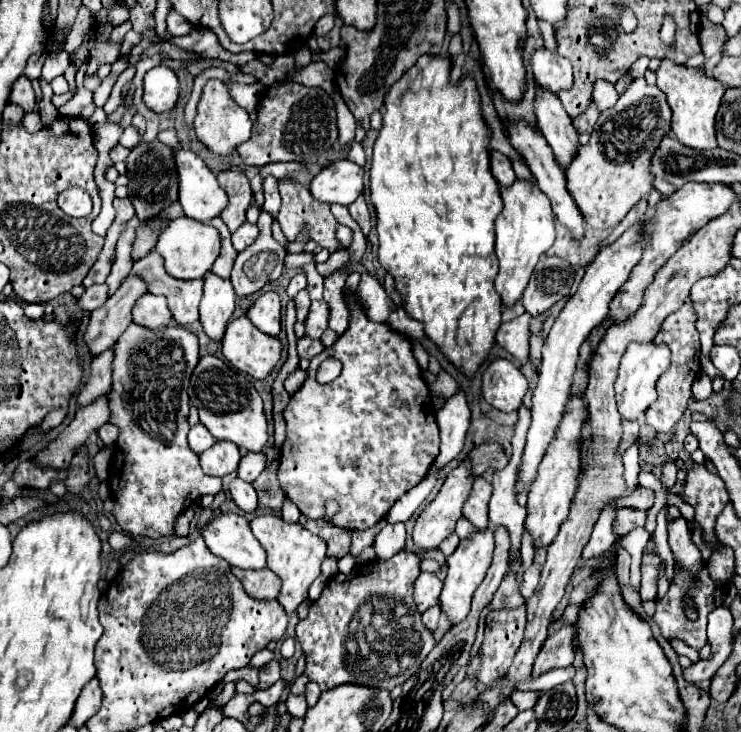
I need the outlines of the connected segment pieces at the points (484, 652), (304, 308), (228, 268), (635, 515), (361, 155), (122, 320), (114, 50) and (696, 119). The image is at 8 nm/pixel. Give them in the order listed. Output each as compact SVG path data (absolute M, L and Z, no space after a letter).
M525 604L519 608L501 608L487 614L485 638L479 648L481 666L477 670L477 680L489 684L503 678L509 670L513 656L523 640L523 630L527 624Z
M301 290L295 296L295 306L297 306L297 320L303 324L305 322L305 316L309 314L309 306L311 306L311 298L309 298L309 292L307 290Z
M217 218L217 220L211 220L211 224L219 230L219 236L221 236L221 254L215 260L215 264L213 264L213 272L229 278L229 274L231 274L233 268L233 262L237 258L237 250L231 248L231 232L225 226L225 222L221 218Z
M621 508L617 518L615 518L615 526L613 526L613 534L617 538L625 536L627 532L631 532L637 526L645 526L647 520L647 512L645 510L637 510L637 508Z
M352 143L352 148L348 153L347 159L361 167L364 167L366 163L366 155L362 146L359 143Z
M129 278L125 280L119 290L97 310L91 312L91 320L85 328L83 342L87 344L93 356L99 356L107 348L111 348L117 338L125 332L131 324L131 308L147 288L141 280Z
M95 42L91 48L91 60L85 70L85 76L93 76L97 68L105 62L113 62L119 58L119 44L107 44L107 42Z
M663 60L657 70L657 88L667 96L667 104L673 112L671 132L675 138L693 150L713 150L717 148L715 140L715 114L719 110L725 86L715 78L705 76L697 68L685 68L671 60Z

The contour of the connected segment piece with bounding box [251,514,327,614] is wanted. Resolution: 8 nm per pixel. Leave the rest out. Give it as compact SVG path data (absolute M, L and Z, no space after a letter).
M273 514L253 518L251 530L267 552L269 570L273 570L281 578L281 592L277 596L277 602L283 606L285 614L293 614L297 606L307 598L311 582L321 574L321 562L325 558L327 544L319 536L305 530L301 524L287 524Z

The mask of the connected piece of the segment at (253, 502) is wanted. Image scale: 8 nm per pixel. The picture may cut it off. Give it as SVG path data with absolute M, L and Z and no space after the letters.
M235 478L229 486L233 502L243 510L243 512L255 512L257 510L257 492L251 488L249 482L243 482L241 478Z

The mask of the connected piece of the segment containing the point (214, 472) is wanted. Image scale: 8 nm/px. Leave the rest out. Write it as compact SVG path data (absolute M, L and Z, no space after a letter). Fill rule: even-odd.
M217 442L213 448L205 450L199 456L199 460L201 460L201 468L203 468L205 474L223 478L223 476L227 476L227 474L237 470L241 454L239 454L239 448L235 444Z

